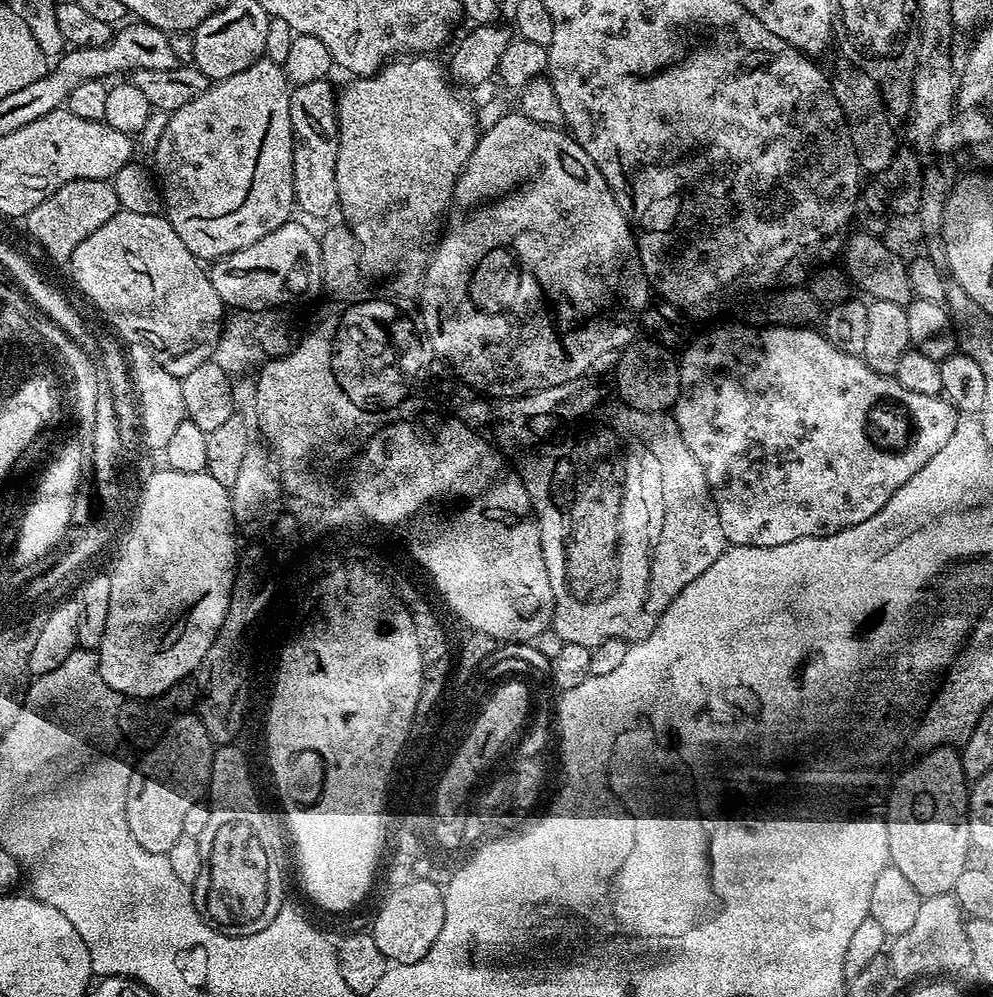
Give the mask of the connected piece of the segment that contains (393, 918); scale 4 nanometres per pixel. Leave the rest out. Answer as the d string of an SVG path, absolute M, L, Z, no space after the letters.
M426 882L412 884L412 888L398 890L396 896L384 896L382 904L376 912L376 921L370 925L374 942L378 942L378 950L382 950L384 957L392 964L413 964L426 958L424 952L428 944L434 942L436 932L442 932L442 898L436 896L436 888L432 888L432 884Z

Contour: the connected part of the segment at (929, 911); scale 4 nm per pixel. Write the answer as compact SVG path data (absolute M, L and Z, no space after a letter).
M926 896L918 906L918 915L906 934L895 937L887 949L888 966L893 977L912 980L915 976L932 978L935 972L960 972L971 969L970 942L966 938L966 917L955 896Z

